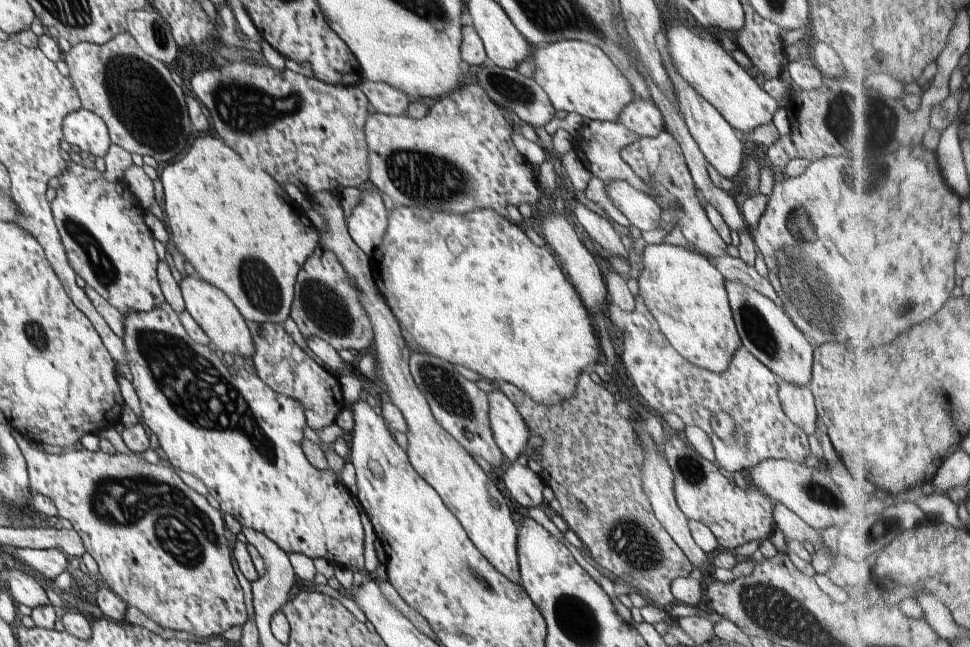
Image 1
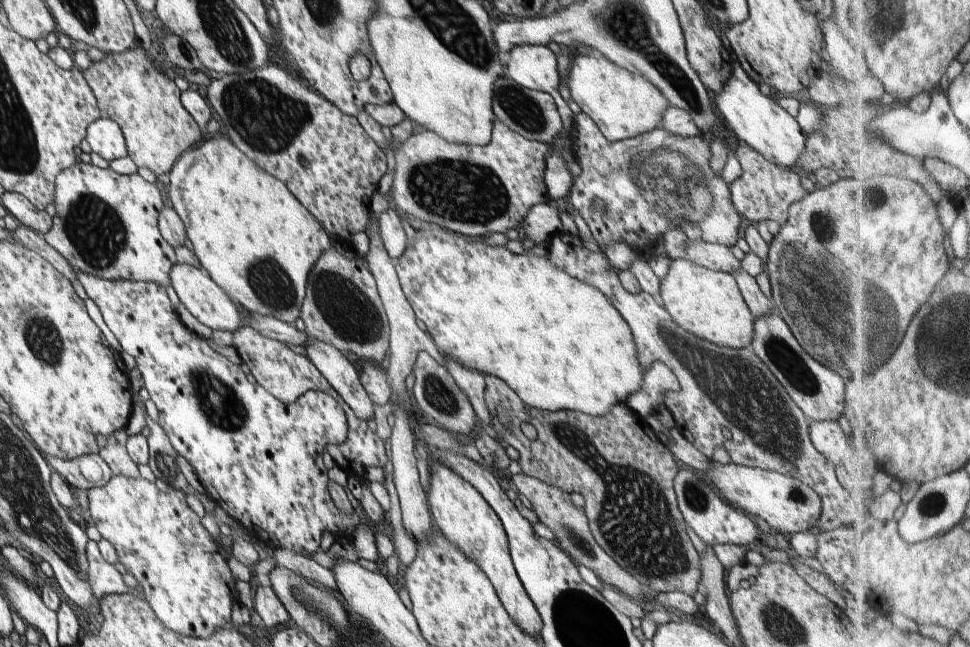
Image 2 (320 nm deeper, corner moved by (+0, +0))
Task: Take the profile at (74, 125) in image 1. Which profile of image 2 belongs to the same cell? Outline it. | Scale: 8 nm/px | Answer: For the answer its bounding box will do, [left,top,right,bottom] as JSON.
[85,118,128,162]

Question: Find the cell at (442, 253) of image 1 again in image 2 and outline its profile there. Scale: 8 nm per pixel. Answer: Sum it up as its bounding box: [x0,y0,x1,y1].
[395,226,646,417]

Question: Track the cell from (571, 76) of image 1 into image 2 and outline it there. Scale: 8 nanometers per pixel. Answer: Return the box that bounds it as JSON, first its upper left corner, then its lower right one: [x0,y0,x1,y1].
[567,54,670,142]

